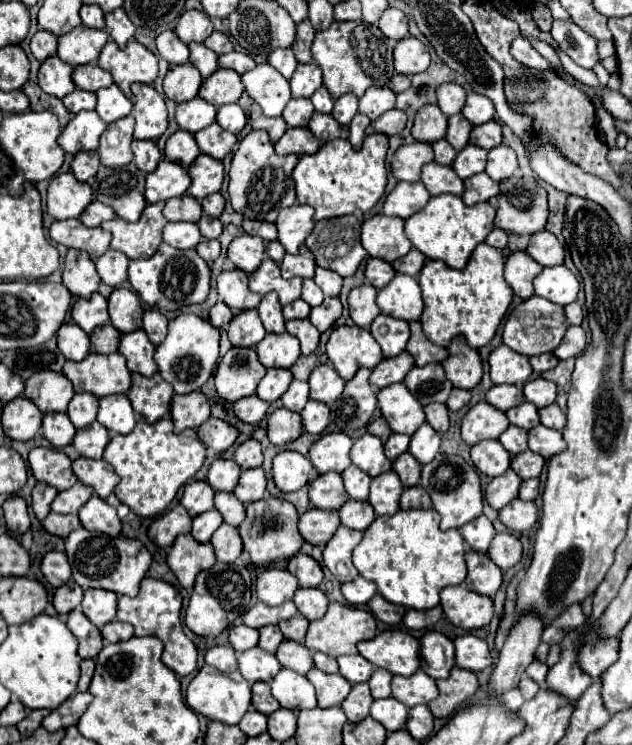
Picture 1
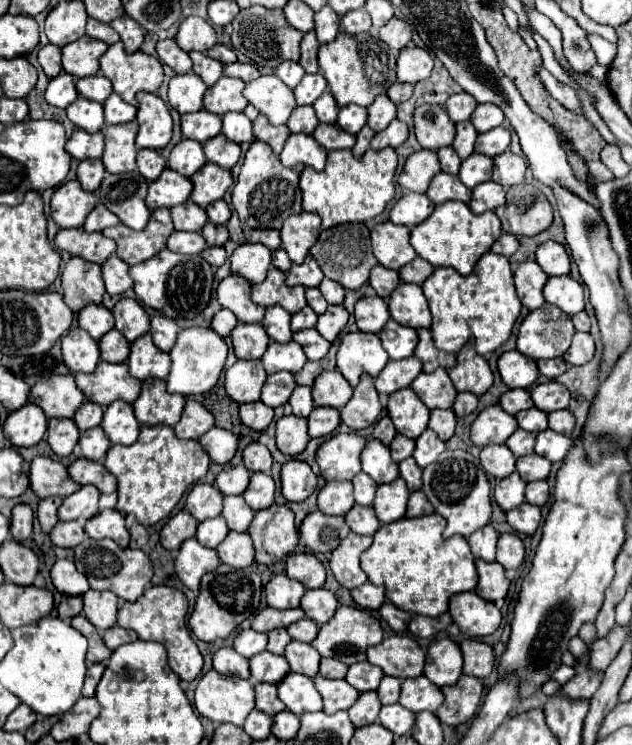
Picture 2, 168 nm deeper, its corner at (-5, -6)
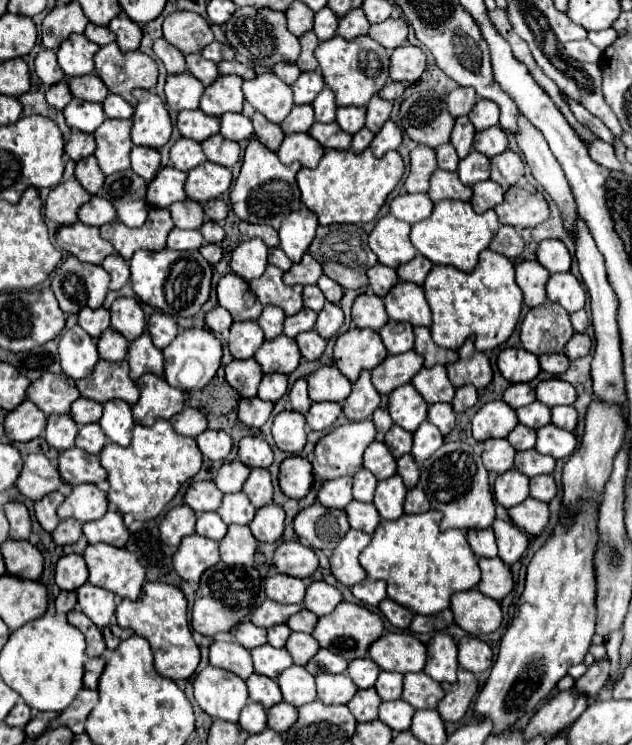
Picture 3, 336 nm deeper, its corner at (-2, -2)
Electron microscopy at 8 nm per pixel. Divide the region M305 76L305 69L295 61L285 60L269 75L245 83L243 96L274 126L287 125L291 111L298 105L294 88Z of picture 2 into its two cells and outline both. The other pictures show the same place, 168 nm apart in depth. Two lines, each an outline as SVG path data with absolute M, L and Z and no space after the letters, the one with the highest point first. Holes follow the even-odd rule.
M289 60L278 64L278 68L274 72L291 89L294 89L305 76L305 69L303 69L301 64Z
M275 72L245 83L242 94L274 126L287 125L291 111L298 105L294 89L286 86Z

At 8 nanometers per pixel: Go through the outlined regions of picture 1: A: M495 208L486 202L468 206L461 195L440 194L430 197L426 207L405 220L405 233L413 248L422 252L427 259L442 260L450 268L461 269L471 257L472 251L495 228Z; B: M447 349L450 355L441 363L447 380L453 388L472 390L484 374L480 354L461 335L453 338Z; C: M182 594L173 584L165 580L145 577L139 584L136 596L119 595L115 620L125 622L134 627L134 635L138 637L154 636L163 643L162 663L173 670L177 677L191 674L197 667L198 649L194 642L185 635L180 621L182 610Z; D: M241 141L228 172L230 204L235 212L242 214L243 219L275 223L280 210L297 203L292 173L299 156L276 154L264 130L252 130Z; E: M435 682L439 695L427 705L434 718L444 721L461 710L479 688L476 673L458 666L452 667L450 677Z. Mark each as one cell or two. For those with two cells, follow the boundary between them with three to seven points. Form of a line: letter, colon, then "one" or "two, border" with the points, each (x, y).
A: one
B: one
C: one
D: one
E: one

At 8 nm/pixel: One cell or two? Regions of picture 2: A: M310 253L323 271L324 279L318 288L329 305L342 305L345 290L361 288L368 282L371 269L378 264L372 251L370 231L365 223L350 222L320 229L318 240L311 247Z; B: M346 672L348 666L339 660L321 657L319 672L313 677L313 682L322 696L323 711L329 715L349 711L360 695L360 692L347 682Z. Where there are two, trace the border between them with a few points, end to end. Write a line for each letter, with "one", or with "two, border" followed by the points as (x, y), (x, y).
A: two, border (324, 277), (329, 277), (346, 288)
B: two, border (318, 675), (332, 678), (345, 679)

